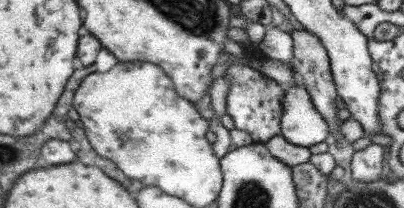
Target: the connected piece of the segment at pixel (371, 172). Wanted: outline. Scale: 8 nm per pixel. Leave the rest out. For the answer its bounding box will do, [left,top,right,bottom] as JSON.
[351,144,385,182]

